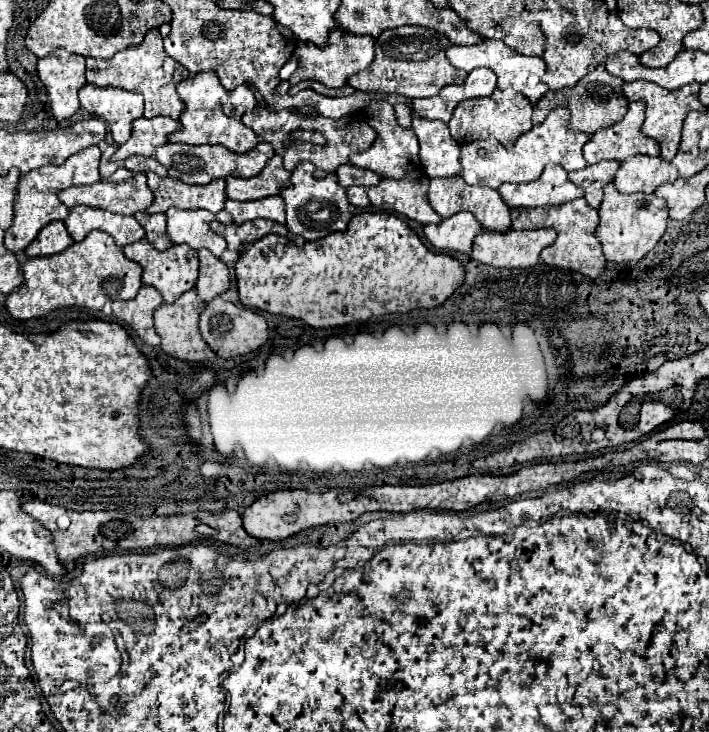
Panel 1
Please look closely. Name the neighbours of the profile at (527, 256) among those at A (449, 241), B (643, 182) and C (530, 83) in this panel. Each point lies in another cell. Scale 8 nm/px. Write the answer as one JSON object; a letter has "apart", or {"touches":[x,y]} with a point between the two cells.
{"A":{"touches":[472,241]},"B":"apart","C":"apart"}

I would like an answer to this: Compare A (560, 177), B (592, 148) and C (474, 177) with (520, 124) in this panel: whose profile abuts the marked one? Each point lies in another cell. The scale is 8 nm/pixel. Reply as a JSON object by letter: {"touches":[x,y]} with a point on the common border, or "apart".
{"A":"apart","B":"apart","C":{"touches":[498,141]}}

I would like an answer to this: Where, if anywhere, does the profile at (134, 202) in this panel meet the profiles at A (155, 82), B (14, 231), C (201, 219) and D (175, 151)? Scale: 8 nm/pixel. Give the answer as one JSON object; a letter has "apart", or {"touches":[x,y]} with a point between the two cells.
{"A":"apart","B":{"touches":[70,186]},"C":"apart","D":"apart"}

